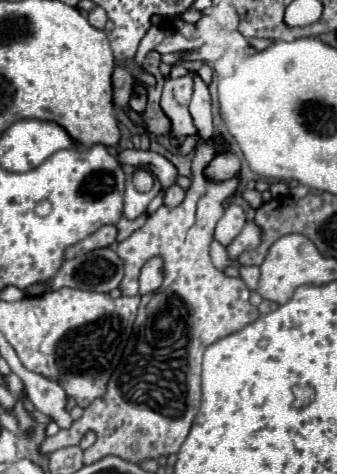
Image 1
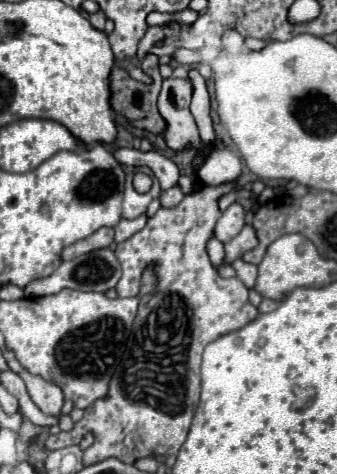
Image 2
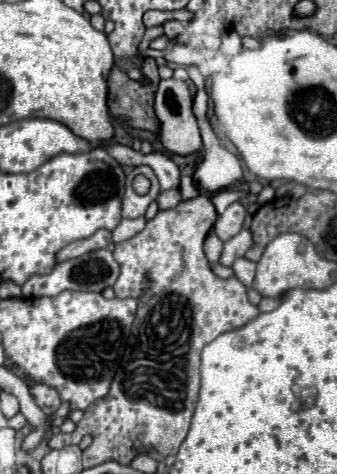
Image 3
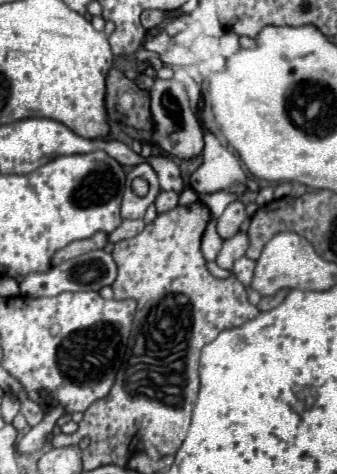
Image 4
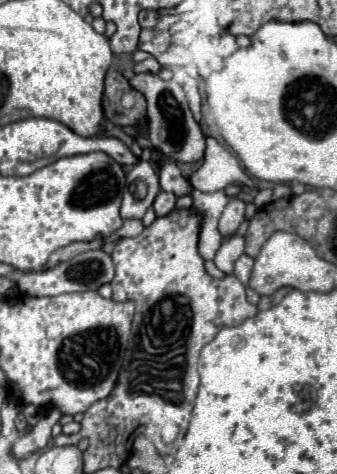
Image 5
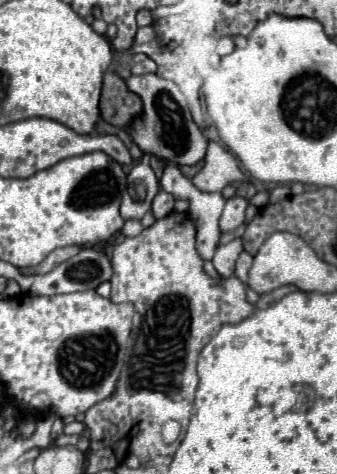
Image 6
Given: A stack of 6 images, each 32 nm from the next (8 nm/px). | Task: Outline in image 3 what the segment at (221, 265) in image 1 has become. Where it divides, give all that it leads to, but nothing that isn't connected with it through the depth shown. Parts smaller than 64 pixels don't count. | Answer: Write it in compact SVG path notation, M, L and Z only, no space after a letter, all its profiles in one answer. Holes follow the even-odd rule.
M214 232L208 234L206 244L204 244L204 252L206 252L206 256L208 256L208 260L210 260L212 264L218 264L220 252L222 252L222 242L220 242L220 238L218 238Z

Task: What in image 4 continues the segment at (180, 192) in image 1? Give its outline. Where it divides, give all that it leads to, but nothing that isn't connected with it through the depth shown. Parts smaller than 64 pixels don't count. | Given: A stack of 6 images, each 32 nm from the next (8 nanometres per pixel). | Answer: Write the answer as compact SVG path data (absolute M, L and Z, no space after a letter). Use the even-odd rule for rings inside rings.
M172 190L170 192L160 192L154 204L156 204L158 212L168 212L168 210L178 206L178 198L180 198L178 192L172 192Z

